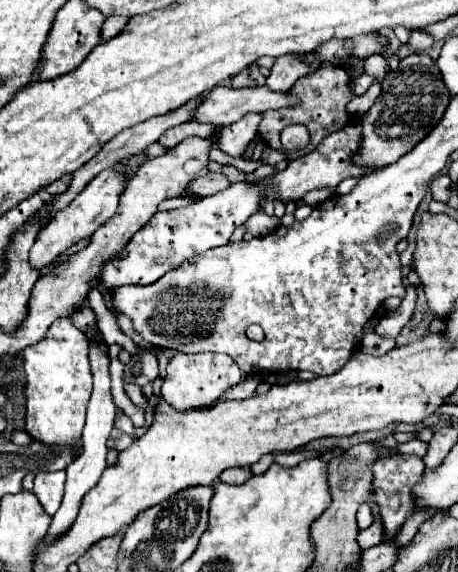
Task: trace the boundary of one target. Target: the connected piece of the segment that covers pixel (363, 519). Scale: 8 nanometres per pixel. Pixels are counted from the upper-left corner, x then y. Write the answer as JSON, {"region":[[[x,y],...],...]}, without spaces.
{"region":[[[367,503],[361,505],[357,512],[356,518],[358,526],[361,530],[366,529],[372,524],[373,522],[372,511]]]}

